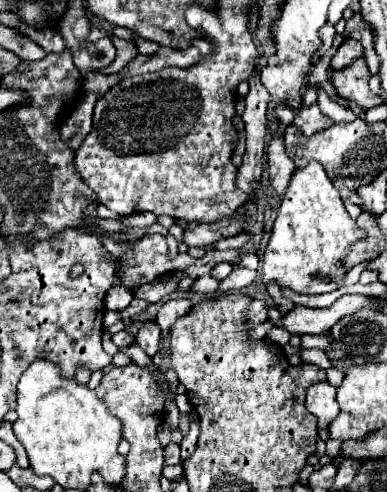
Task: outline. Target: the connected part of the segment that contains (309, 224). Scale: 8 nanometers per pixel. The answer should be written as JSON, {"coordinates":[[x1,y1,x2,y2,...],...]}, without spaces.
{"coordinates":[[308,164,308,168,292,174,264,252,260,278,264,284,276,282,280,288,290,288,296,294,318,296,334,292,344,284,344,260,350,246,364,238,366,232,348,216,340,192,328,180,324,168,320,168,320,164]]}

